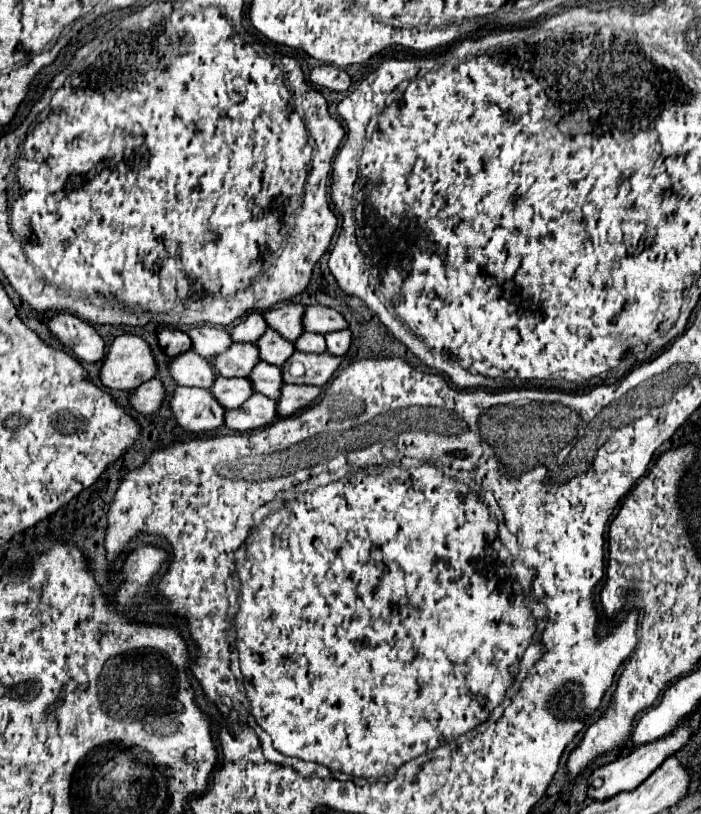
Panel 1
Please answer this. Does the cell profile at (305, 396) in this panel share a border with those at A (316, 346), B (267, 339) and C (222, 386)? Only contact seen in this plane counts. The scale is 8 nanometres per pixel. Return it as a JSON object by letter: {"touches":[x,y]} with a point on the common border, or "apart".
{"A":"apart","B":"apart","C":"apart"}

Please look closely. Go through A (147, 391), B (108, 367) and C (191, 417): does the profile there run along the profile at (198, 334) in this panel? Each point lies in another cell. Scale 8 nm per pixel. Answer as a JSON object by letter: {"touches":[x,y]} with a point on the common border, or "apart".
{"A":"apart","B":"apart","C":"apart"}

